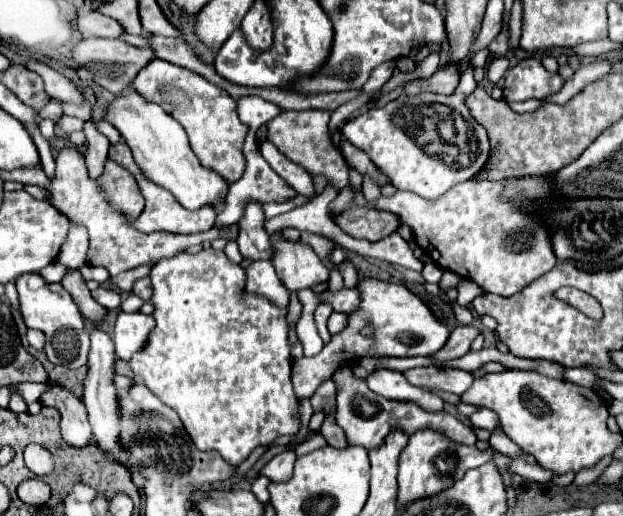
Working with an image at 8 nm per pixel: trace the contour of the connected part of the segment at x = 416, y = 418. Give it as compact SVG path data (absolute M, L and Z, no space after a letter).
M349 368L339 370L333 376L333 380L339 386L335 418L337 418L337 424L345 430L349 444L357 444L357 446L363 446L367 450L373 448L373 446L379 446L393 426L403 428L407 434L413 434L419 428L433 428L433 430L439 430L439 432L447 434L455 442L463 442L463 444L476 443L477 437L472 428L463 424L459 418L451 416L449 412L441 410L439 414L427 414L427 410L423 410L421 406L415 406L415 402L391 402L387 398L379 398L379 394L375 394L375 392L371 392L367 388L365 380L353 378L347 370Z

